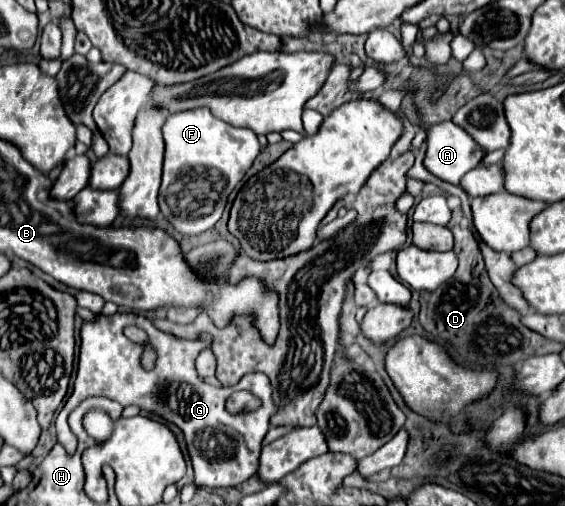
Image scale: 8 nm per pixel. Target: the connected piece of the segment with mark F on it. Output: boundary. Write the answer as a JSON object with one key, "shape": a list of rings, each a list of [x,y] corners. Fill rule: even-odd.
{"shape":[[[193,108],[171,114],[163,124],[165,164],[159,190],[161,214],[185,236],[201,234],[221,218],[227,196],[251,168],[261,146],[255,132],[235,128],[215,118],[209,108]]]}

